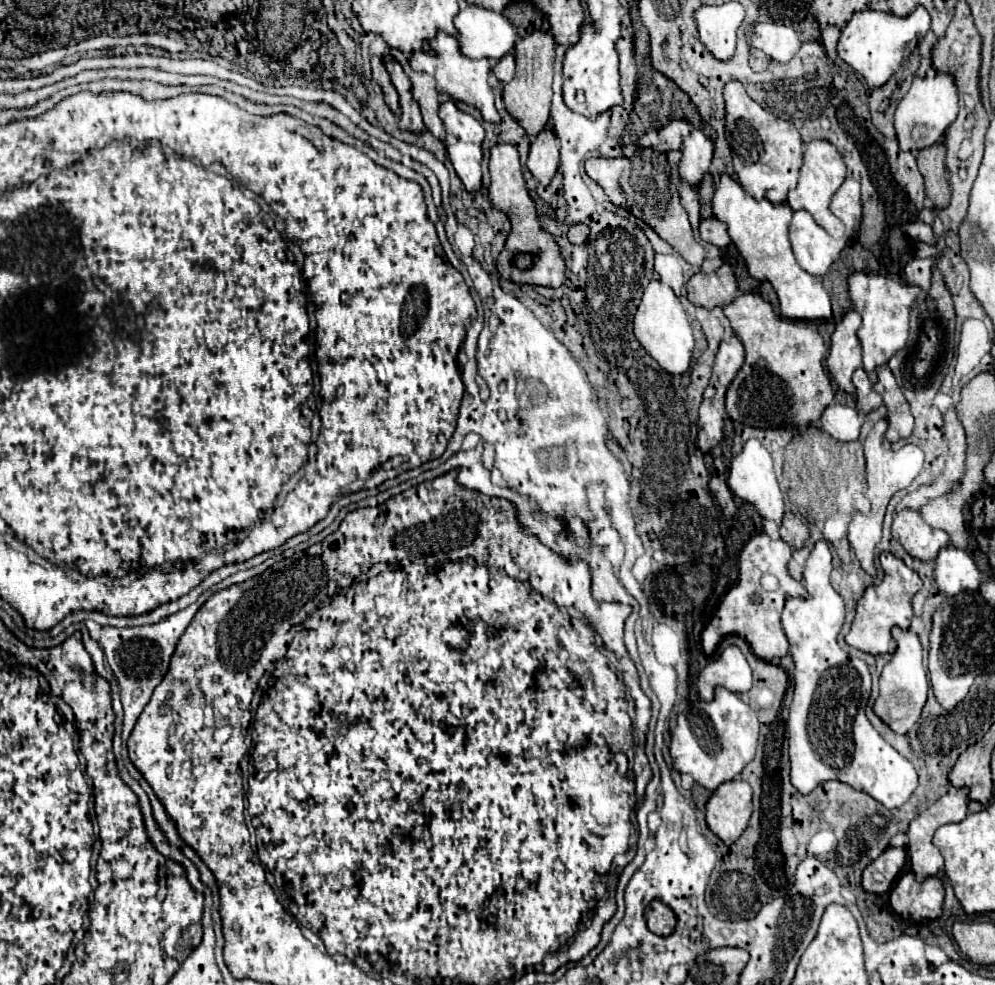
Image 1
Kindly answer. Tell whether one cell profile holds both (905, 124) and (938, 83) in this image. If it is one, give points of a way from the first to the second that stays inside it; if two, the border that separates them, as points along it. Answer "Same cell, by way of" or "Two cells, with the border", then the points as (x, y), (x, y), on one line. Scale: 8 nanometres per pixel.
Same cell, by way of (923, 104)

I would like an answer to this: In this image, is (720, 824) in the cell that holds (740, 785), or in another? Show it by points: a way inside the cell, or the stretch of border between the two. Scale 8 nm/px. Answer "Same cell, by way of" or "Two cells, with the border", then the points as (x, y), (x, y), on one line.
Same cell, by way of (733, 806)

